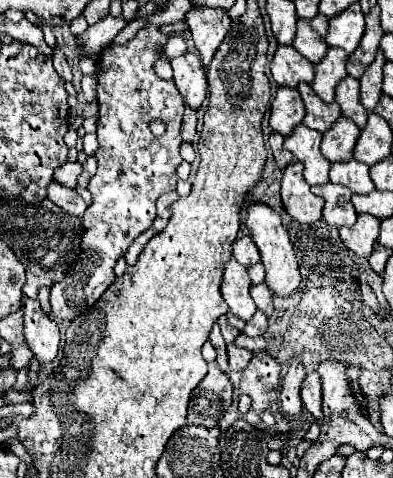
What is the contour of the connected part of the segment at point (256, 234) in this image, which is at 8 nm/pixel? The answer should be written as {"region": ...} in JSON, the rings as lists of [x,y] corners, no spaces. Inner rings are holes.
{"region":[[[254,202],[248,208],[248,216],[246,216],[246,226],[250,230],[252,240],[256,242],[260,254],[262,254],[262,264],[266,268],[266,284],[268,288],[278,294],[278,296],[288,296],[292,294],[298,284],[300,284],[300,272],[298,272],[298,262],[290,244],[290,236],[286,232],[286,228],[282,226],[280,214],[274,212],[268,204],[262,202]]]}

